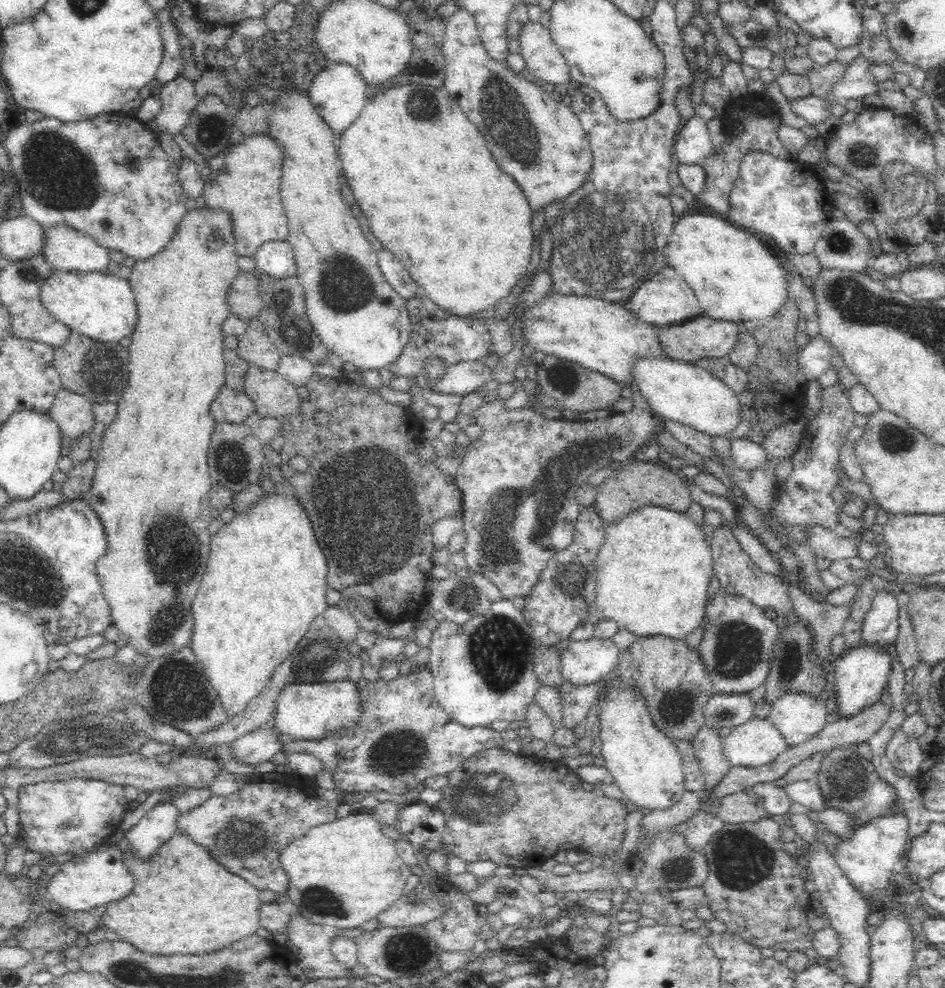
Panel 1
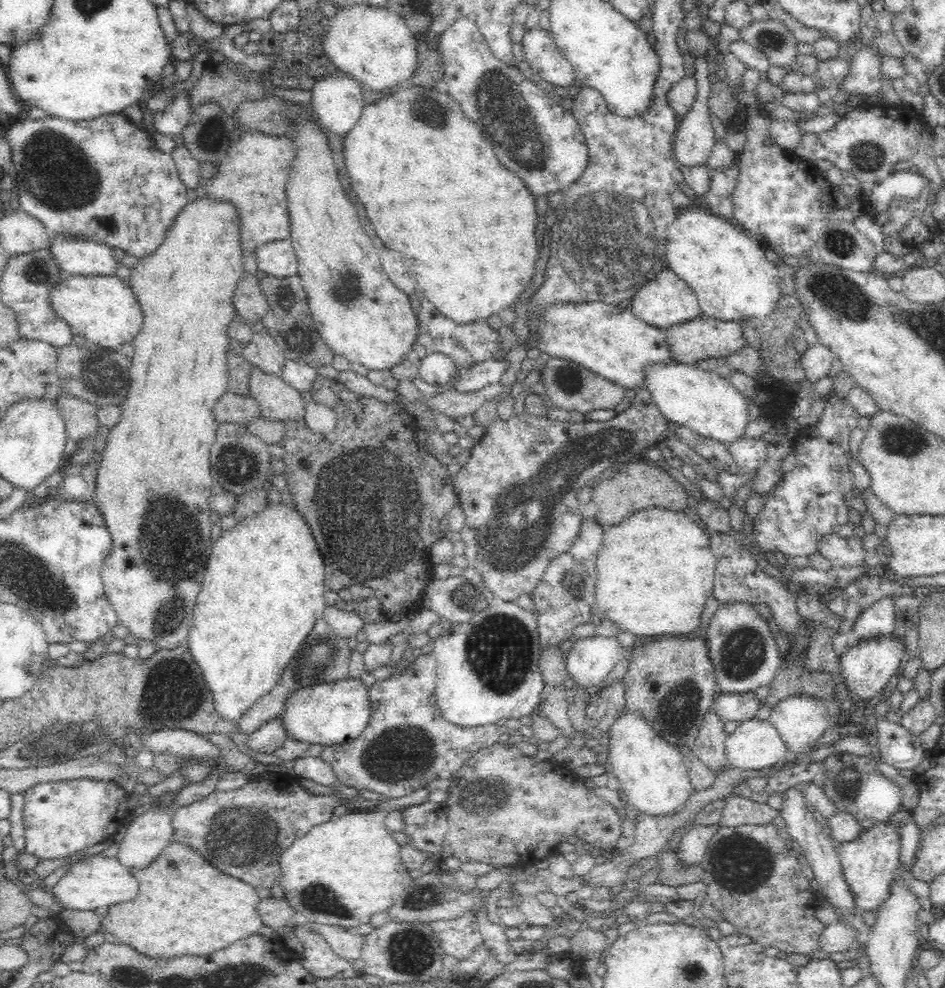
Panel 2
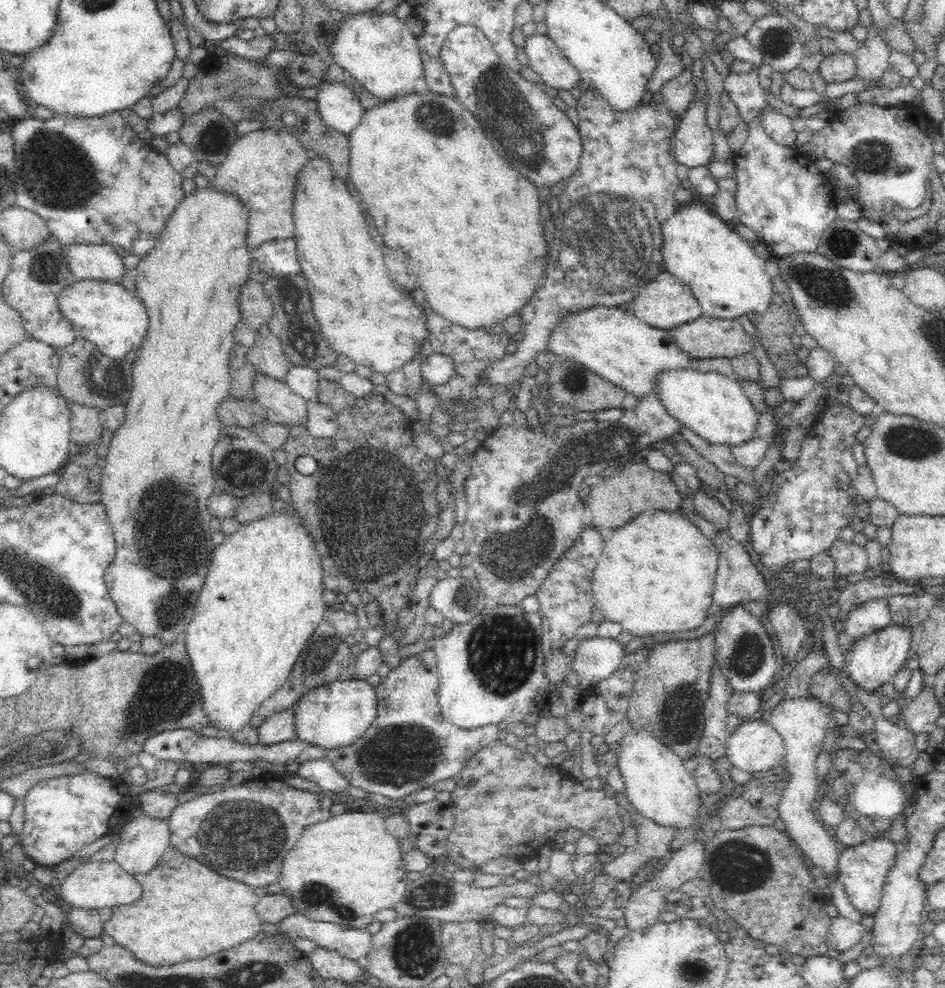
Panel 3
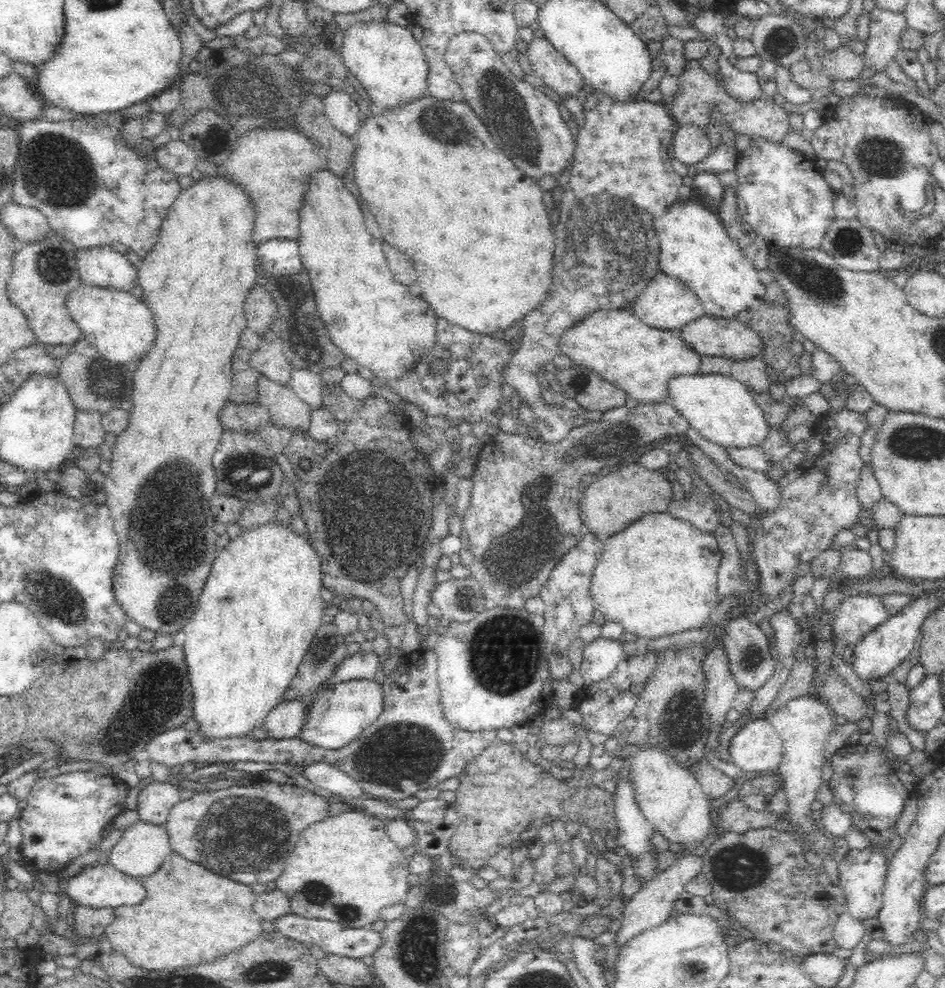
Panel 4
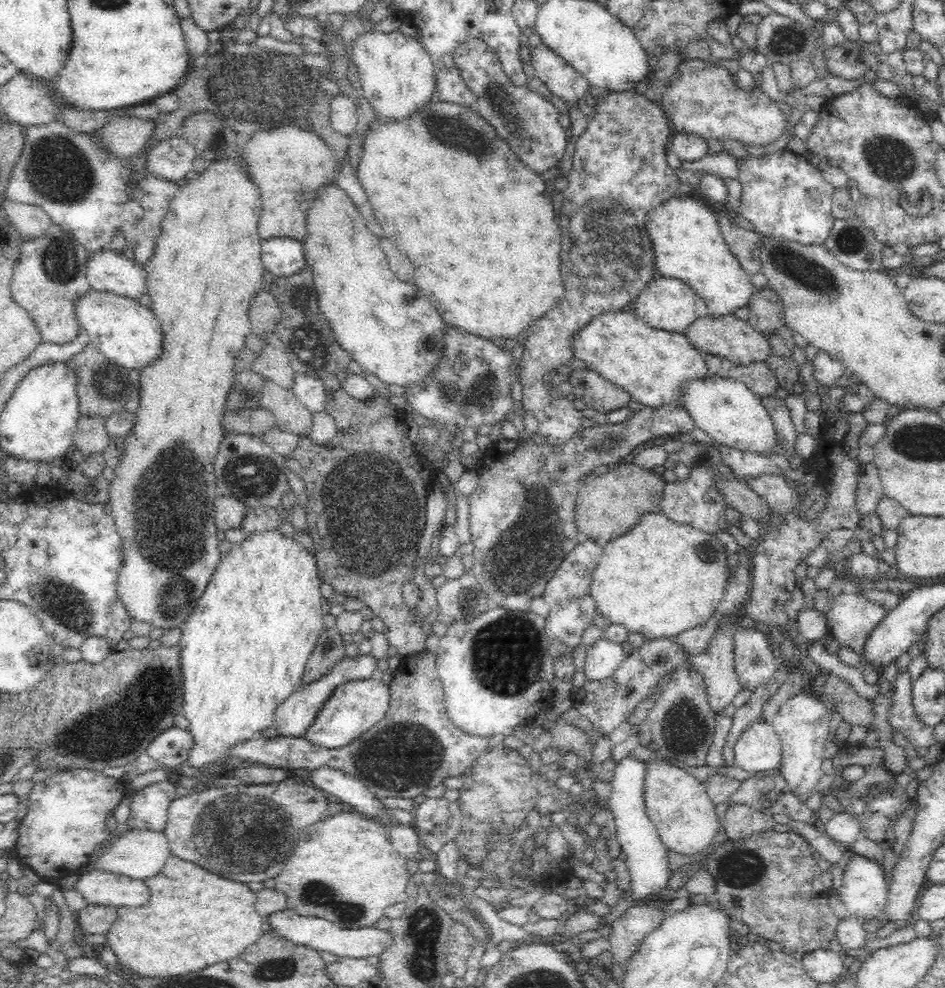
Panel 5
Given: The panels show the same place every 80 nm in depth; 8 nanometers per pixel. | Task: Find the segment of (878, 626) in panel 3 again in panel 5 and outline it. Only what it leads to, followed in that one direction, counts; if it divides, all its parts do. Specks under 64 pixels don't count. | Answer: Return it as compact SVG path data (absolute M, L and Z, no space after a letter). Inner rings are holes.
M799 584L796 590L794 589L794 598L790 598L790 602L786 601L784 605L784 610L788 617L793 619L798 614L798 608L802 608L802 596L806 597L806 604L812 606L818 614L826 616L828 632L832 633L836 641L842 647L847 647L859 654L866 638L888 614L888 611L883 606L858 592L855 594L843 593L832 597L828 595L828 589L808 588ZM802 592L807 593L802 594Z

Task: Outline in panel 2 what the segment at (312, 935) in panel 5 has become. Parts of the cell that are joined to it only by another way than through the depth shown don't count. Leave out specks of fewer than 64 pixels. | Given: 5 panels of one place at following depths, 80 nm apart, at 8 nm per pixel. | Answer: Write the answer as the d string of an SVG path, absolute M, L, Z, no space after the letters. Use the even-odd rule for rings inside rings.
M311 924L318 934L324 936L334 954L348 963L360 958L363 935L342 927Z

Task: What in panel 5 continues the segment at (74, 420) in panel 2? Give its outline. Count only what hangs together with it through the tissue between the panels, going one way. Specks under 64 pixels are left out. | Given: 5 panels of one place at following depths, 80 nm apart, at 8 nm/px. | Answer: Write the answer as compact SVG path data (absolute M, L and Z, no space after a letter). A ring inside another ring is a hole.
M81 415L73 434L73 448L86 456L91 452L103 452L109 434L104 427L105 419L98 415Z

